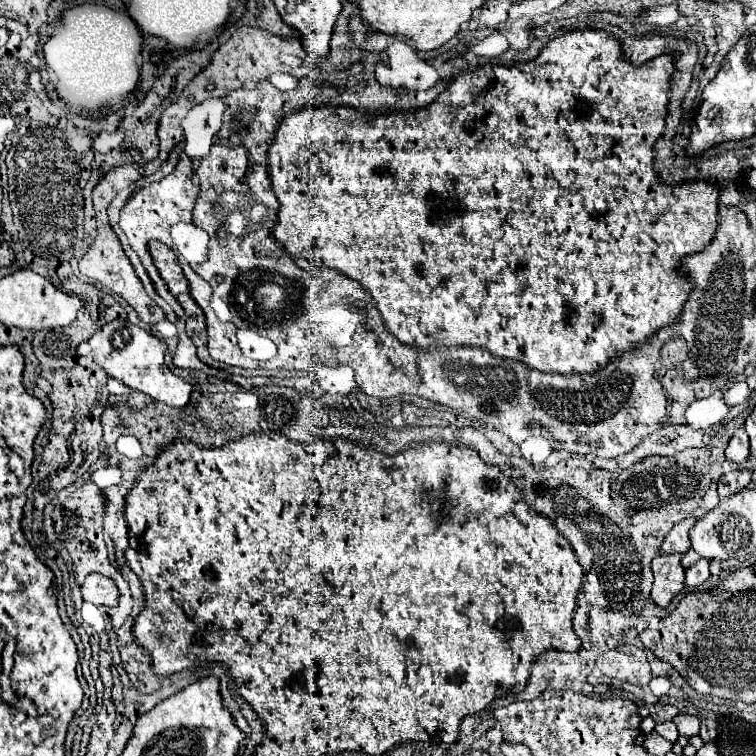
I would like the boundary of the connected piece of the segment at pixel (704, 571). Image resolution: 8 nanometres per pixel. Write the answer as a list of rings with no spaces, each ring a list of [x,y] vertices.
[[[698,559],[692,567],[688,567],[686,569],[686,587],[698,587],[698,585],[702,585],[710,577],[708,565],[710,565],[708,559]]]

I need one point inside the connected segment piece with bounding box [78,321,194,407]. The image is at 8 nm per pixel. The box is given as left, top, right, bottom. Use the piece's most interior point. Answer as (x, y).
(126, 352)

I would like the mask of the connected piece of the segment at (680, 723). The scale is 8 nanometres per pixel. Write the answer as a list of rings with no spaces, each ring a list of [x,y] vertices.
[[[680,713],[680,715],[676,715],[672,721],[674,721],[674,725],[678,727],[678,733],[680,733],[682,737],[698,735],[698,727],[700,727],[698,717],[688,715],[688,713]]]

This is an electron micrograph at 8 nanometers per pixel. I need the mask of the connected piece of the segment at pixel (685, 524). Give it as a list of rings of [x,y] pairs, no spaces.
[[[688,517],[680,523],[676,523],[672,527],[672,531],[666,535],[664,543],[662,543],[662,551],[664,553],[686,553],[690,549],[690,539],[688,539],[688,531],[690,527],[694,527],[696,519]]]

